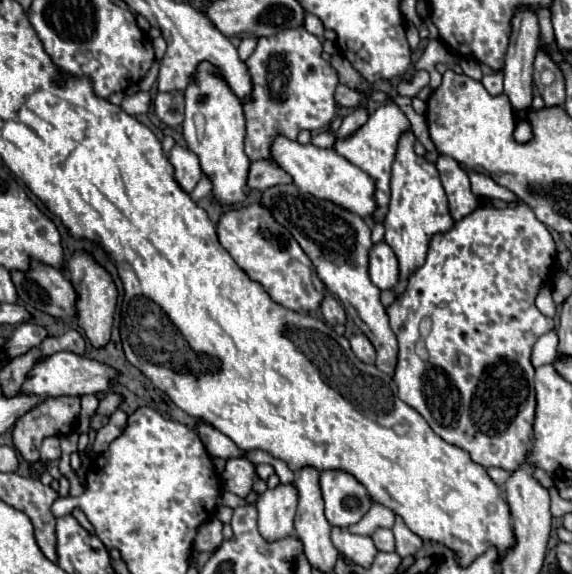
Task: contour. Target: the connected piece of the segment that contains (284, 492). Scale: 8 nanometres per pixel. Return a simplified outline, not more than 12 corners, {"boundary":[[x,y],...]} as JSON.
{"boundary":[[267,488],[257,502],[259,532],[279,540],[293,532],[297,488]]}

